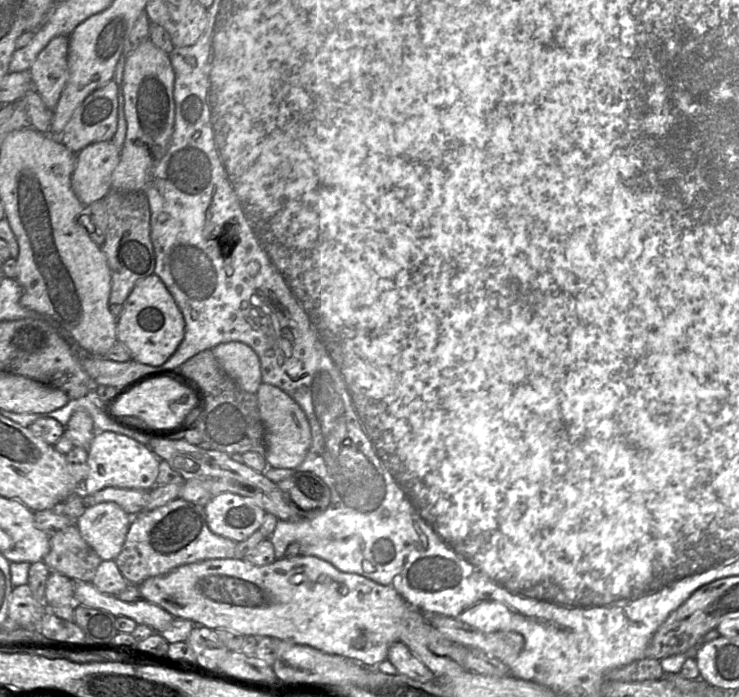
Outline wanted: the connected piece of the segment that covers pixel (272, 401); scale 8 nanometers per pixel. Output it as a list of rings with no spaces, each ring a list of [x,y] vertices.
[[[261,383],[255,395],[264,425],[268,466],[297,467],[304,461],[311,446],[311,430],[304,411],[287,393],[271,384]]]

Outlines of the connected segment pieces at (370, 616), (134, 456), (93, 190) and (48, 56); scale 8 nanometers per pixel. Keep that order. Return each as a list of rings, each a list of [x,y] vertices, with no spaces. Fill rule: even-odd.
[[[295,556],[292,558],[276,559],[271,564],[264,566],[256,566],[244,558],[208,559],[179,566],[164,575],[149,577],[139,584],[138,588],[142,599],[160,606],[174,618],[190,620],[195,625],[201,625],[212,630],[218,628],[231,630],[245,637],[272,637],[288,643],[307,645],[325,653],[350,658],[367,667],[376,667],[379,663],[387,659],[389,647],[400,639],[401,625],[405,620],[405,613],[411,607],[392,587],[378,584],[364,576],[342,572],[329,562],[315,556]]]
[[[98,431],[88,449],[88,475],[83,493],[91,495],[106,487],[151,490],[156,485],[160,459],[145,444],[110,431]]]
[[[112,141],[92,143],[76,154],[71,185],[86,206],[103,198],[112,190],[111,176],[119,162],[120,150]]]
[[[69,36],[54,37],[38,54],[29,72],[33,88],[54,111],[68,77]]]

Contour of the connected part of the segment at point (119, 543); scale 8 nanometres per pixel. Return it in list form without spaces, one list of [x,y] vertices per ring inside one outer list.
[[[114,502],[87,507],[76,520],[83,539],[102,560],[115,560],[122,550],[132,516]]]

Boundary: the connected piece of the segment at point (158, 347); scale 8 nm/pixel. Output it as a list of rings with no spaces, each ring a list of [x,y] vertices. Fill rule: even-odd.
[[[152,274],[139,281],[117,318],[117,339],[130,352],[132,360],[149,366],[163,365],[180,346],[184,333],[182,312],[162,280]]]

